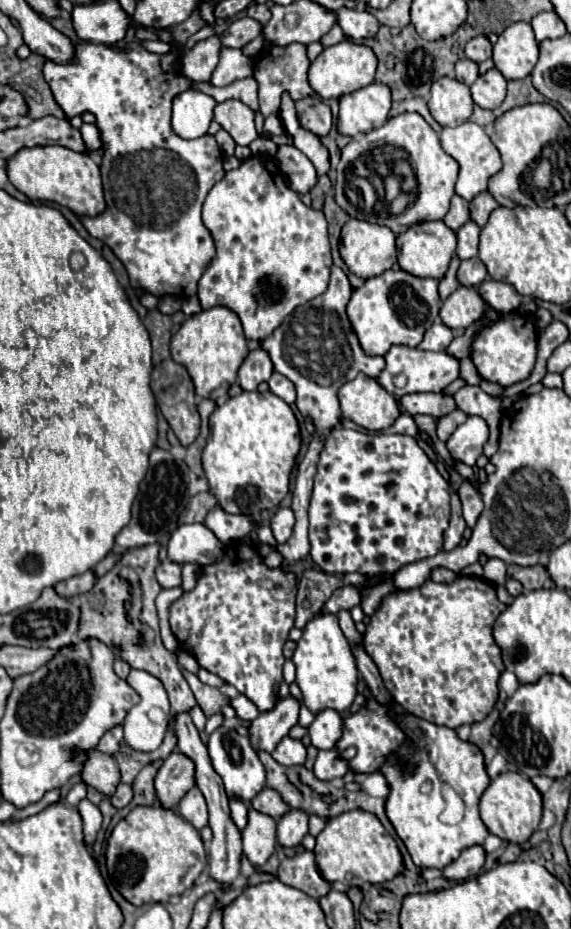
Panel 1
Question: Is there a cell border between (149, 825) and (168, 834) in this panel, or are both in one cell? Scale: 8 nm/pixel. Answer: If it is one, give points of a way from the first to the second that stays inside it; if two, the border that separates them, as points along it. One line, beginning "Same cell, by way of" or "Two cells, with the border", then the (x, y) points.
Same cell, by way of (159, 829)

